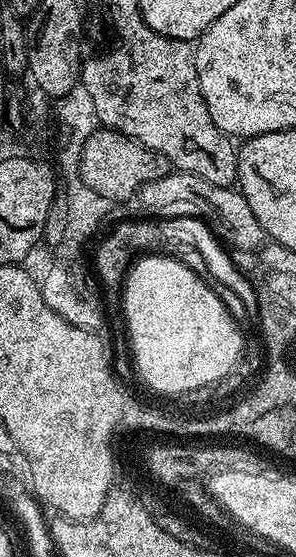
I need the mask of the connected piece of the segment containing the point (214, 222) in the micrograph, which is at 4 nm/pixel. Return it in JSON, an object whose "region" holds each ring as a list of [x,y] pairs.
{"region":[[[171,171],[163,179],[147,183],[140,191],[139,200],[149,212],[146,214],[153,219],[201,218],[230,250],[242,249],[249,253],[253,249],[254,252],[260,250],[267,240],[259,219],[255,219],[255,211],[247,207],[247,199],[240,191],[233,187],[224,189],[215,183],[207,183],[207,179],[199,179],[190,173]]]}

